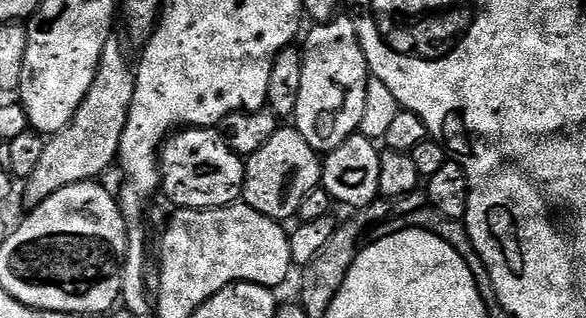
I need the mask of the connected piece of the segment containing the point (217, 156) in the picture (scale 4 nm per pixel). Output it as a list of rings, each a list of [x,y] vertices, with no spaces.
[[[185,128],[174,133],[159,151],[161,164],[160,189],[174,202],[174,207],[183,210],[217,210],[220,206],[232,206],[242,197],[245,189],[245,163],[242,155],[236,154],[225,143],[225,137],[217,128]]]

